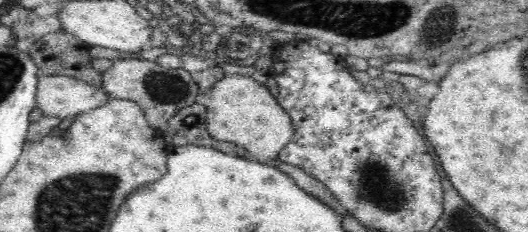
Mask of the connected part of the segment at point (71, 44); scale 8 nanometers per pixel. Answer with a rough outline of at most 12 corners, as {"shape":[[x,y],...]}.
{"shape":[[63,30],[28,51],[40,74],[99,88],[89,44]]}

